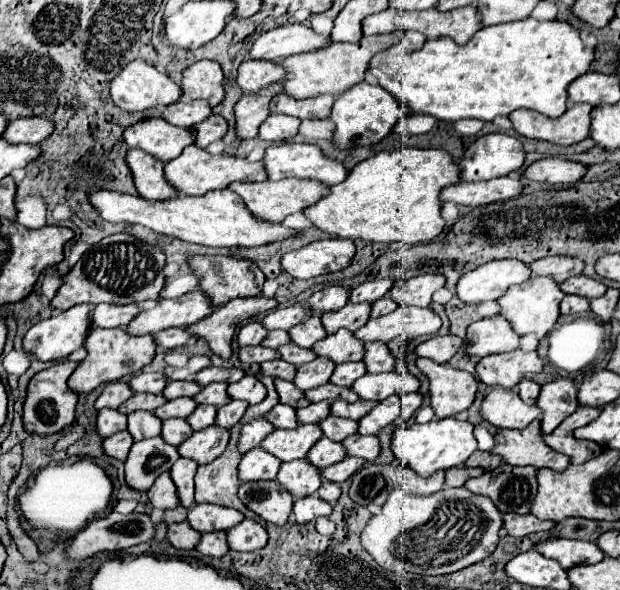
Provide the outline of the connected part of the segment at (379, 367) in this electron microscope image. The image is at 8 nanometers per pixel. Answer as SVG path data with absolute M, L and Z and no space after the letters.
M366 343L362 363L366 365L368 373L384 373L392 371L396 361L386 343Z

